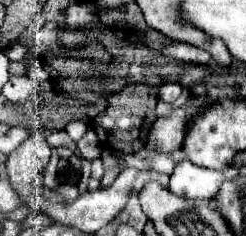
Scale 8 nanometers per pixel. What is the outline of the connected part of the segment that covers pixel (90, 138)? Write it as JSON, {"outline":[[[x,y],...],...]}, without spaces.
{"outline":[[[89,130],[79,142],[77,142],[77,150],[83,158],[87,160],[93,160],[101,154],[101,146],[99,146],[99,140],[97,140],[97,134],[93,130]]]}

